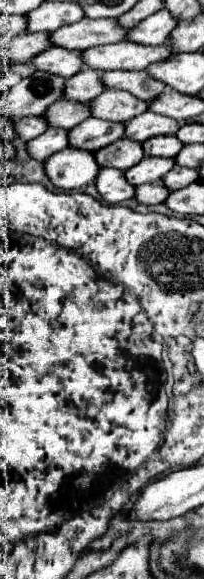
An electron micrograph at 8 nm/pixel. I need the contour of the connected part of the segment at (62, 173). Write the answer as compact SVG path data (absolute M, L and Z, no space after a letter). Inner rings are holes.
M67 146L65 150L49 156L45 160L45 174L53 182L53 186L61 190L75 190L95 180L99 166L93 154L85 150L73 150Z

